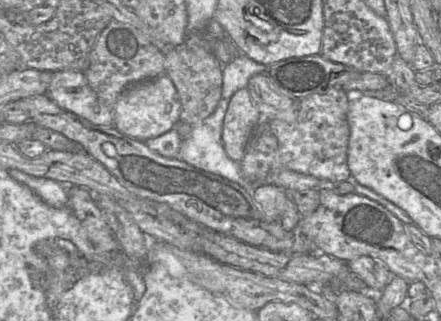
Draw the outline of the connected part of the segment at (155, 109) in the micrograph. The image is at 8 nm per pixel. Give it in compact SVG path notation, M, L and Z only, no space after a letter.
M160 75L128 86L119 96L113 110L113 126L123 135L144 142L171 130L180 120L181 102L171 79Z

